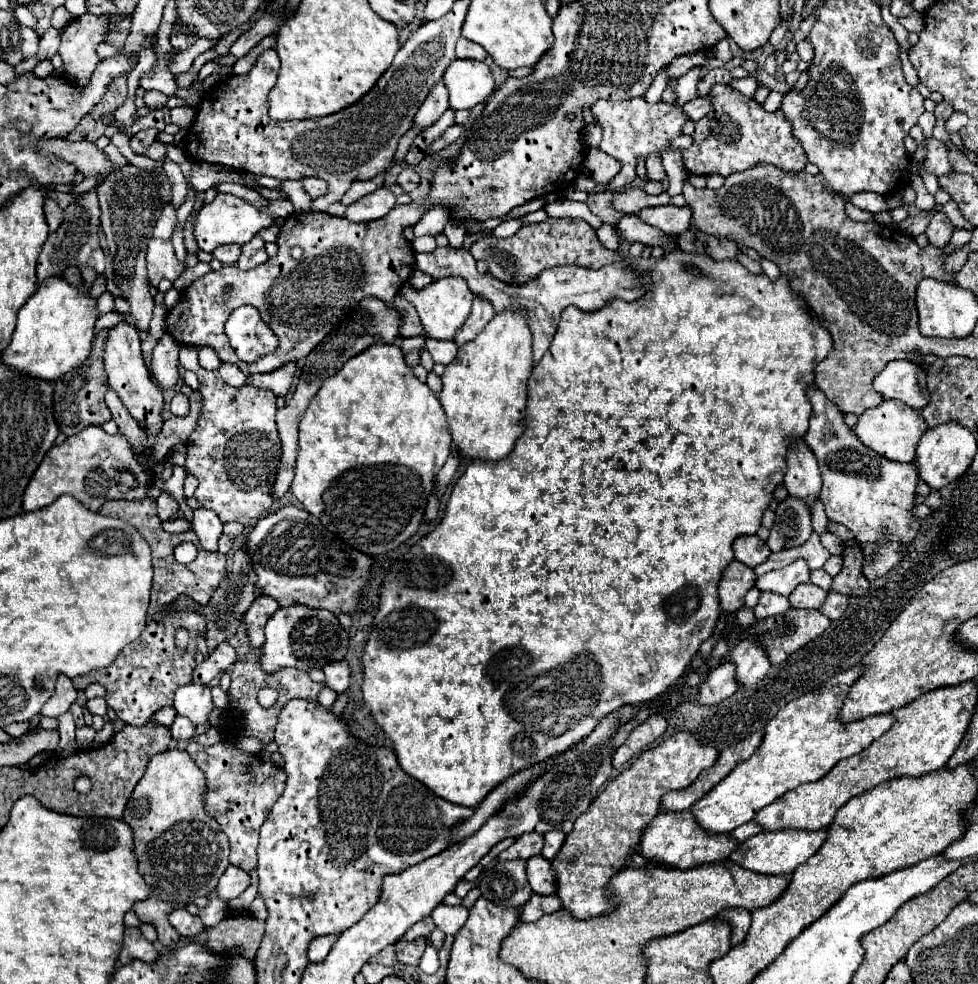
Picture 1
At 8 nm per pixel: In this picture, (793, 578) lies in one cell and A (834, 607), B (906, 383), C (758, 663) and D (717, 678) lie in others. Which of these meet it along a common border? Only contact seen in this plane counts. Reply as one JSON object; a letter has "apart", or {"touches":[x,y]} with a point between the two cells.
{"A":"apart","B":"apart","C":"apart","D":"apart"}

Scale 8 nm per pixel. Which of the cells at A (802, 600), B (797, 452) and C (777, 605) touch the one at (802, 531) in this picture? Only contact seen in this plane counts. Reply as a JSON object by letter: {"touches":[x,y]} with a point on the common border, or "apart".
{"A":"apart","B":{"touches":[801,500]},"C":"apart"}

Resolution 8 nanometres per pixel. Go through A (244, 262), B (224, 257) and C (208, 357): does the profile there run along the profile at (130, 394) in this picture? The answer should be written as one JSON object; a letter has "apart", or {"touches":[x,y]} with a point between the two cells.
{"A":"apart","B":"apart","C":"apart"}

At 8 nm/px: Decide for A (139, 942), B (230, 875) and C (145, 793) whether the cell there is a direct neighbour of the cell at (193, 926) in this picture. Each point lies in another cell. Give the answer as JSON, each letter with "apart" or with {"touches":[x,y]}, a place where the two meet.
{"A":"apart","B":"apart","C":{"touches":[170,924]}}

